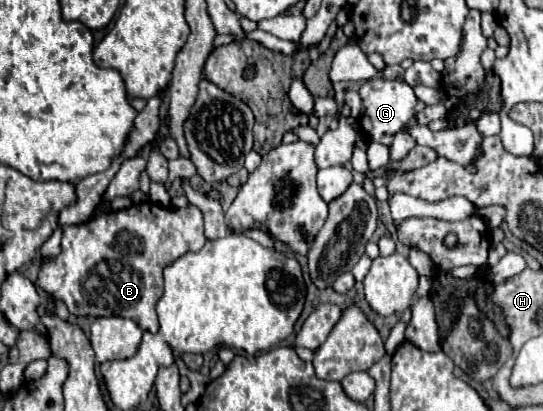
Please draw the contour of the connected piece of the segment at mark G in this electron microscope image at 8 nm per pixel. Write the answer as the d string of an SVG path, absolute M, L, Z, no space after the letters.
M374 77L370 81L364 81L364 85L360 87L360 97L364 103L364 111L358 117L358 127L366 141L376 141L390 147L394 135L416 115L414 105L418 99L414 95L414 89L404 81L388 81L384 77Z

